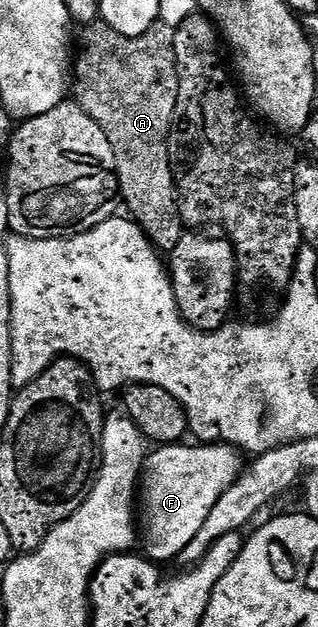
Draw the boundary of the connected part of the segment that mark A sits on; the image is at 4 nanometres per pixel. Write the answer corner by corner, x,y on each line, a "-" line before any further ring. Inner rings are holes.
96,21
86,24
82,28
82,31
83,36
80,39
78,36
77,54
73,59
74,102
78,103
79,108
85,114
93,117
93,121
97,121
97,125
101,125
101,129
113,149
115,172
119,174
119,193
125,207
131,210
128,211
130,218
134,219
138,223
139,228
147,234
147,239
150,240
152,247
156,251
170,253
177,245
177,241
181,241
181,237
185,234
185,224
179,212
179,193
175,190
175,174
171,168
171,144
169,142
173,135
173,124
176,122
175,106
177,105
177,97
179,96
179,70
175,64
175,28
160,21
153,24
145,33
141,33
141,37
125,37
121,33
117,33
116,29
111,29
107,23

